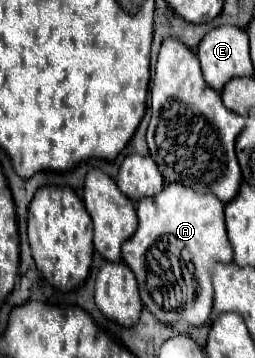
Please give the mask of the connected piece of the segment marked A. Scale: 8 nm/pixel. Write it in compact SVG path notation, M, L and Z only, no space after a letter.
M165 184L159 196L147 196L137 202L139 228L137 232L123 244L123 262L135 272L139 282L139 294L143 304L151 310L151 314L163 324L187 322L191 326L209 324L213 314L213 266L217 262L231 262L233 248L229 244L223 220L223 202L215 200L211 194L199 194L191 188L183 188L181 184Z

